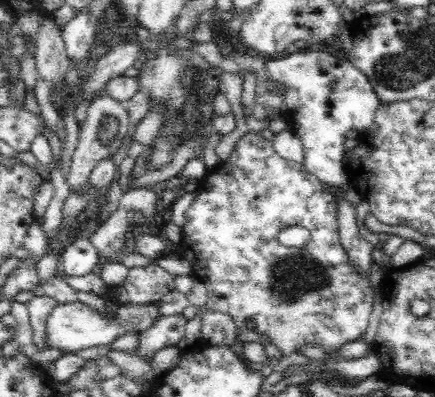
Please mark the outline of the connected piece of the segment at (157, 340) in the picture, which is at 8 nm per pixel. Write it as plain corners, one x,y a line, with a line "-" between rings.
183,314
157,317
145,331
137,333
139,349
134,351
134,354
143,355
151,361
159,349
177,346
177,342
185,337
187,320

